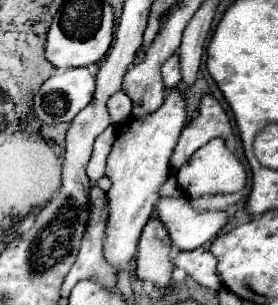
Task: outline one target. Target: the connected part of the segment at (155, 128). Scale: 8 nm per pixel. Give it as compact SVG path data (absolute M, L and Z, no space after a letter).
M169 89L165 103L151 113L151 117L143 117L141 121L125 121L117 125L117 139L111 147L111 153L107 157L107 169L105 175L111 179L111 189L107 191L107 229L105 229L105 243L103 243L103 255L107 263L115 269L115 273L121 273L129 267L131 259L137 253L137 243L143 225L147 223L149 215L155 209L155 203L159 201L159 185L169 177L169 159L177 145L179 133L185 125L185 99L177 89Z

